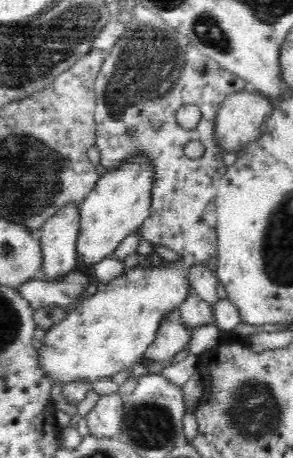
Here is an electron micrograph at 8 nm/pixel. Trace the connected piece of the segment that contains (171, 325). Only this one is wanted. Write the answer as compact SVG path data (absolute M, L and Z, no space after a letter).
M167 317L157 324L156 337L149 344L144 357L152 361L166 361L182 351L191 339L190 330L180 322L172 322Z

